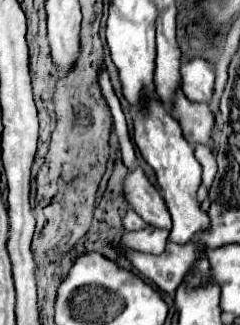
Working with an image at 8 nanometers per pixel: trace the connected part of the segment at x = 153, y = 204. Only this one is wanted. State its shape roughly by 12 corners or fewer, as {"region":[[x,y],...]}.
{"region":[[140,166],[124,178],[124,200],[146,224],[170,228],[164,198]]}

